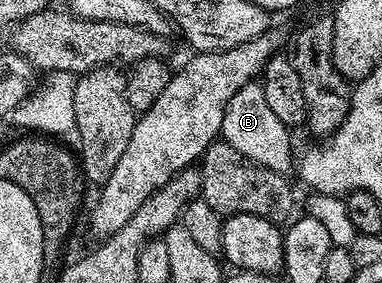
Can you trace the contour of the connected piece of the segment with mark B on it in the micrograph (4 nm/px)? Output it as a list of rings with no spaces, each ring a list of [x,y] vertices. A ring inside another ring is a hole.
[[[253,81],[242,85],[224,110],[222,117],[222,129],[220,130],[223,142],[229,143],[238,153],[250,157],[258,165],[262,165],[271,171],[277,171],[280,175],[288,175],[291,167],[294,167],[294,151],[292,155],[293,132],[270,110],[266,102],[263,82]]]

